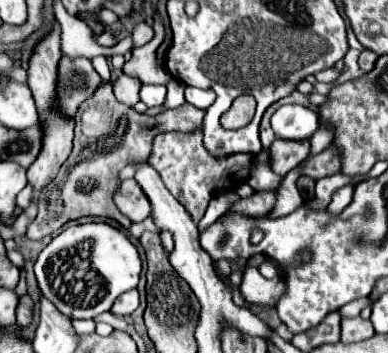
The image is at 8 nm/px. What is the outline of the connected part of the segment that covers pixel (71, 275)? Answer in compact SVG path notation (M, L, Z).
M107 223L71 225L37 257L35 275L41 293L69 319L93 319L111 309L113 301L139 283L141 259L125 233Z

